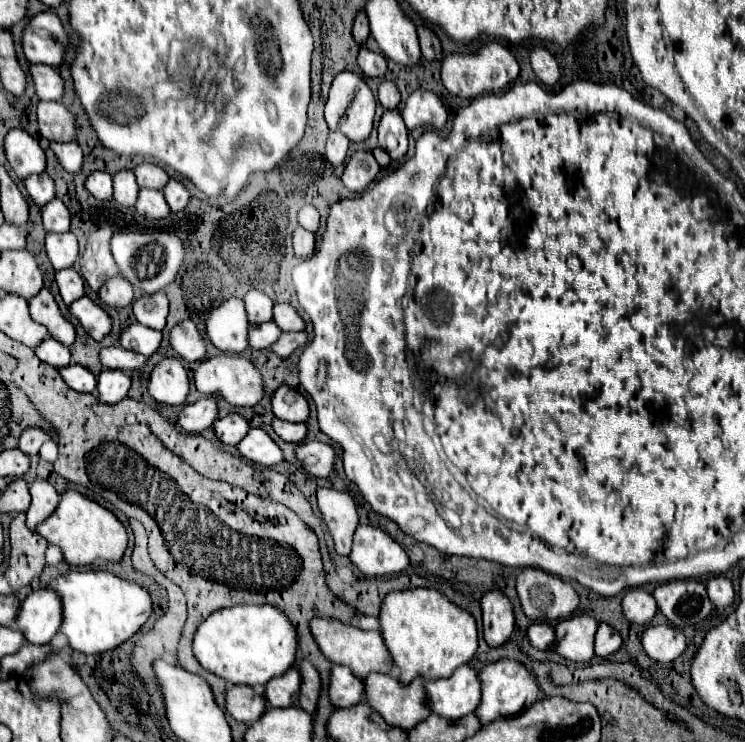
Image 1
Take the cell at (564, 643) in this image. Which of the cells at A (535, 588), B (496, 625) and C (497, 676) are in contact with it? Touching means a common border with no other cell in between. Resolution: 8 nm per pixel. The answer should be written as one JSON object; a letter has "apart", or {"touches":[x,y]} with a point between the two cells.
{"A":{"touches":[563,618]},"B":"apart","C":"apart"}

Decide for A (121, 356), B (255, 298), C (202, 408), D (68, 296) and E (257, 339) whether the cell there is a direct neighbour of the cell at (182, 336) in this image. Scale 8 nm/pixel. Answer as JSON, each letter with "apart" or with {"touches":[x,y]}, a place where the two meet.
{"A":"apart","B":"apart","C":"apart","D":"apart","E":"apart"}

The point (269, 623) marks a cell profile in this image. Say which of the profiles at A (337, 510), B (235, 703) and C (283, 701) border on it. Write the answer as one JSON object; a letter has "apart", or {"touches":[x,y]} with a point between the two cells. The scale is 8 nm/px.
{"A":"apart","B":{"touches":[243,684]},"C":{"touches":[278,675]}}

